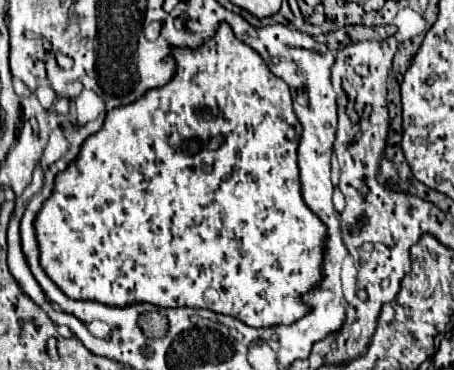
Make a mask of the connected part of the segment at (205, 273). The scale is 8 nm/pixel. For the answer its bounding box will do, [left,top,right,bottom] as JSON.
[34,23,324,327]

